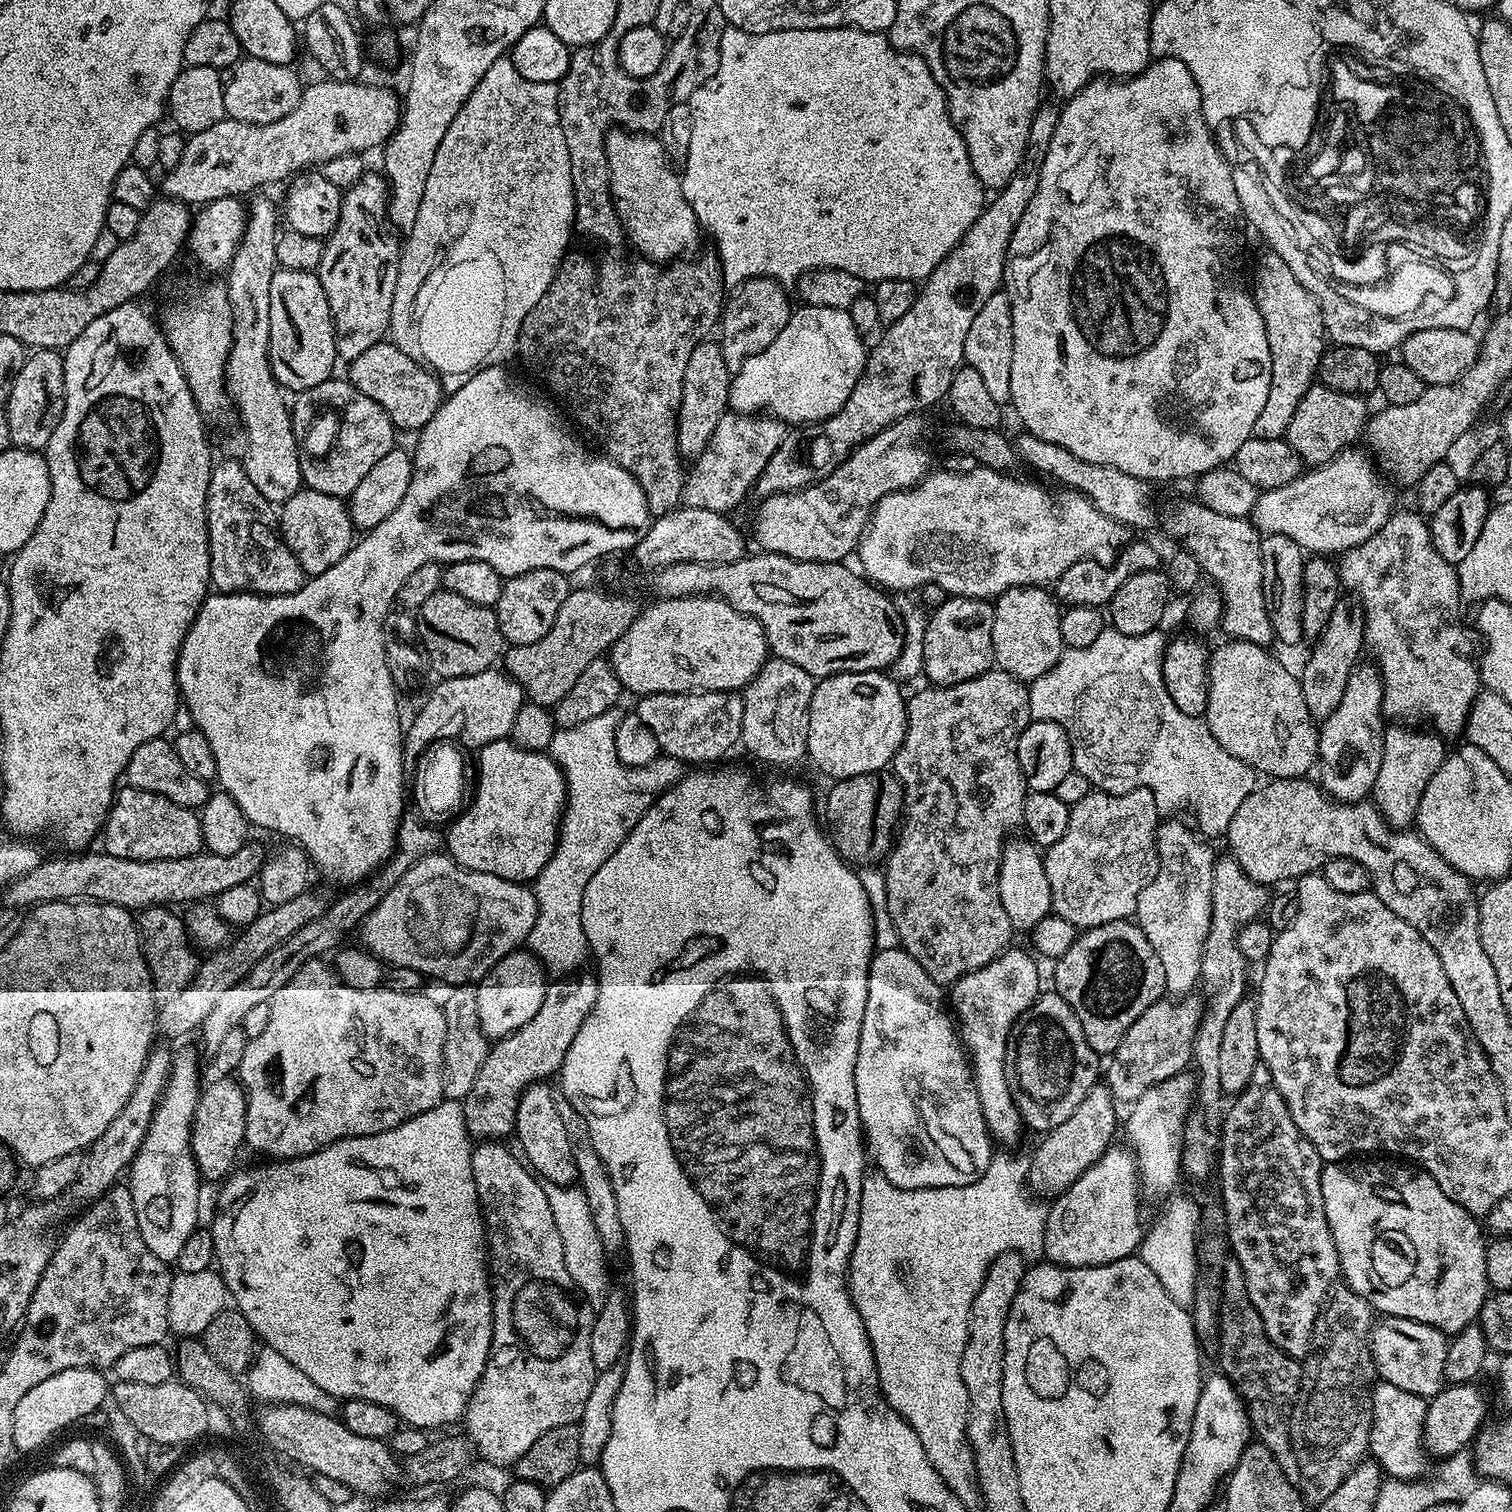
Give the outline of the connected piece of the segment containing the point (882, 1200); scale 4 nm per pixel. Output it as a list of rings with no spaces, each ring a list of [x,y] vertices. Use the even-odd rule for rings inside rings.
[[[996,1154],[980,1180],[969,1184],[958,1182],[945,1188],[920,1188],[920,1194],[918,1188],[906,1190],[894,1186],[879,1170],[869,1171],[862,1182],[858,1234],[848,1259],[848,1292],[874,1350],[880,1391],[889,1406],[918,1434],[930,1466],[938,1470],[946,1486],[950,1486],[968,1510],[979,1509],[981,1503],[972,1448],[966,1434],[968,1395],[966,1382],[962,1382],[962,1354],[968,1341],[972,1303],[992,1260],[1002,1252],[1011,1251],[1028,1262],[1039,1261],[1044,1256],[1048,1208],[1029,1195],[1029,1163],[1027,1155]],[[907,1260],[908,1276],[916,1284],[908,1284],[904,1277]]]

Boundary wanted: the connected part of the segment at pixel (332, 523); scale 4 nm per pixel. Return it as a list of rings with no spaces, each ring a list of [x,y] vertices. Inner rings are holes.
[[[307,486],[301,487],[286,503],[279,505],[278,532],[294,558],[298,558],[308,578],[342,562],[354,543],[354,525],[352,517],[348,515],[347,503],[341,497],[322,494]]]

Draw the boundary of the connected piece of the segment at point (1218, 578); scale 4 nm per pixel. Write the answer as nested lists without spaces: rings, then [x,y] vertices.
[[[1199,499],[1180,500],[1176,509],[1164,520],[1164,528],[1172,536],[1181,540],[1183,551],[1194,554],[1198,558],[1205,577],[1210,576],[1218,585],[1221,600],[1224,601],[1224,614],[1220,618],[1219,627],[1224,628],[1224,636],[1233,640],[1245,640],[1265,646],[1273,643],[1272,623],[1266,610],[1266,598],[1262,590],[1262,533],[1257,530],[1251,519],[1230,514],[1218,514],[1218,510],[1210,510],[1210,506],[1201,504]]]

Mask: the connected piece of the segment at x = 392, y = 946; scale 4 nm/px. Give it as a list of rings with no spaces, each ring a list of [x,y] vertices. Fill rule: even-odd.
[[[424,854],[417,859],[414,866],[410,866],[410,870],[406,870],[406,874],[402,874],[402,878],[396,883],[394,890],[390,890],[386,894],[386,898],[382,898],[382,902],[378,902],[378,906],[373,912],[365,917],[358,929],[358,936],[360,935],[361,940],[359,940],[359,943],[377,960],[383,960],[385,965],[413,968],[425,977],[433,976],[436,980],[445,980],[448,986],[468,986],[473,982],[479,982],[499,960],[506,958],[506,954],[517,951],[527,941],[537,914],[536,894],[527,883],[515,884],[513,880],[498,878],[494,874],[482,874],[478,870],[464,868],[447,854],[441,854],[441,856],[427,856],[427,854]]]

